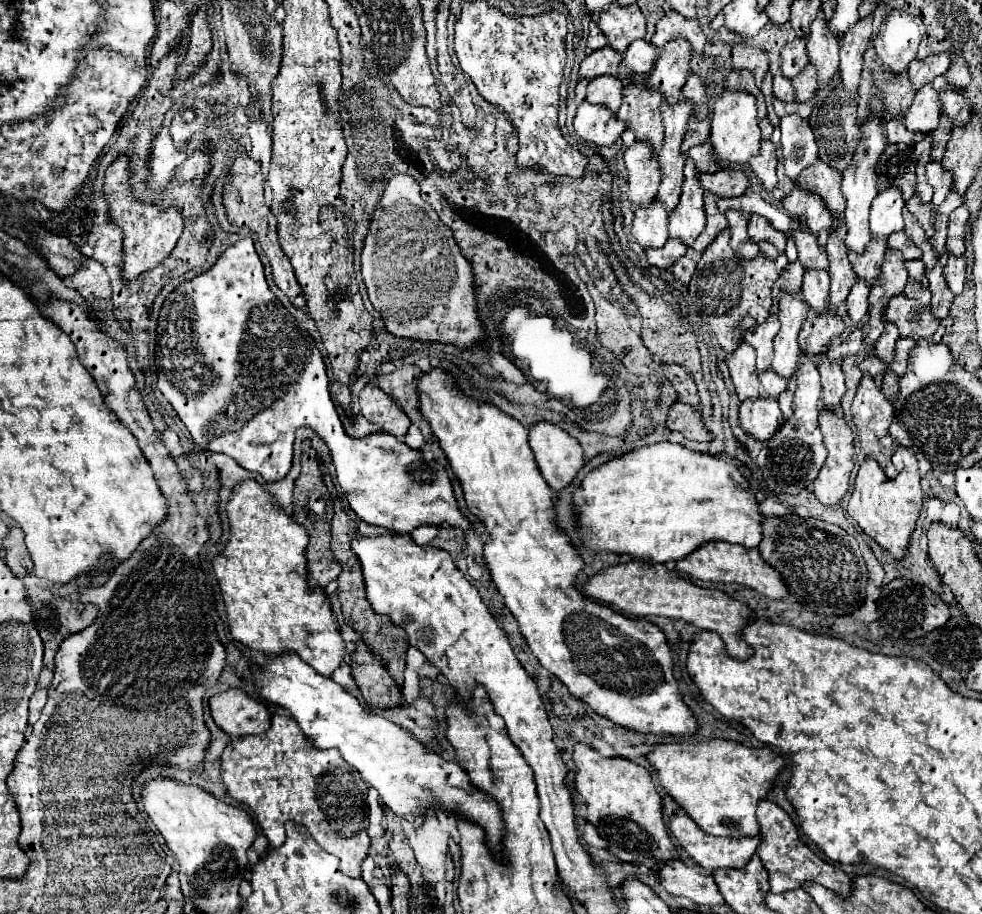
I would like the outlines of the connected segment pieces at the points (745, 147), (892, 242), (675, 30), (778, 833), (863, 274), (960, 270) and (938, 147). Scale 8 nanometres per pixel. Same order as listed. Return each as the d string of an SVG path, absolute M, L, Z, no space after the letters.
M724 91L714 105L712 113L710 143L714 147L714 157L724 163L744 165L750 157L758 155L760 149L760 127L756 121L756 99L744 91Z
M894 233L888 237L888 249L898 249L904 255L904 261L912 261L912 259L920 259L922 251L906 237L906 233Z
M668 11L658 23L656 23L656 35L652 39L652 43L662 49L668 41L672 41L674 37L682 37L692 45L692 53L702 53L704 51L704 43L706 43L706 35L702 33L698 21L688 21L684 17L680 17L674 11Z
M762 799L762 801L758 801L756 817L758 817L758 825L760 825L760 837L762 837L762 845L756 849L756 855L760 857L762 865L768 871L768 883L770 883L772 893L798 889L804 881L814 881L814 883L820 883L820 885L836 891L842 897L848 897L850 885L852 885L850 877L844 871L840 871L838 867L820 859L800 839L794 821L788 817L788 813L784 809L780 809L776 803L772 803L768 799Z
M886 239L872 241L870 245L866 245L866 251L862 255L856 255L850 251L848 259L854 267L856 277L866 281L868 285L874 285L874 281L878 281L878 277L882 273L884 253L886 253Z
M950 255L946 269L944 269L944 277L946 277L946 283L954 295L962 293L962 289L964 289L964 273L966 273L964 257L952 257Z
M940 117L940 125L934 131L930 131L930 137L932 137L932 155L930 155L930 161L940 161L942 159L946 143L950 139L950 133L952 133L950 123Z

